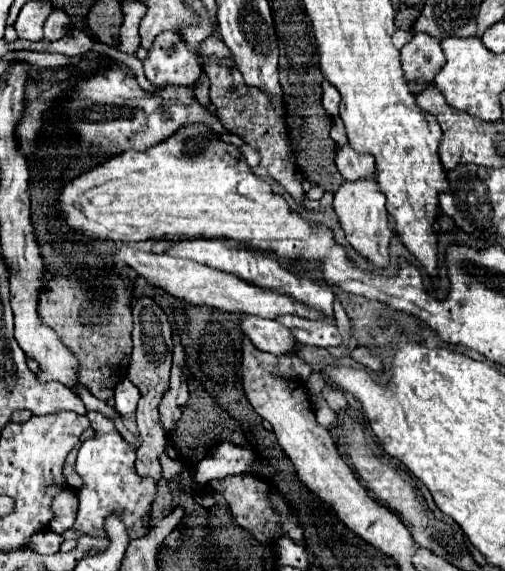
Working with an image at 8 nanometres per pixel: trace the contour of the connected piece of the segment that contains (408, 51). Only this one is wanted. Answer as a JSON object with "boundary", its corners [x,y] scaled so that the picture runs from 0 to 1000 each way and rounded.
{"boundary":[[[824,58],[816,65],[812,75],[804,75],[796,82],[796,124],[800,124],[800,138],[808,142],[808,152],[812,152],[812,163],[816,166],[828,166],[836,156],[848,156],[867,128],[867,121],[883,110],[883,100],[871,86],[871,75],[863,68],[855,68],[851,61],[844,58]]]}

